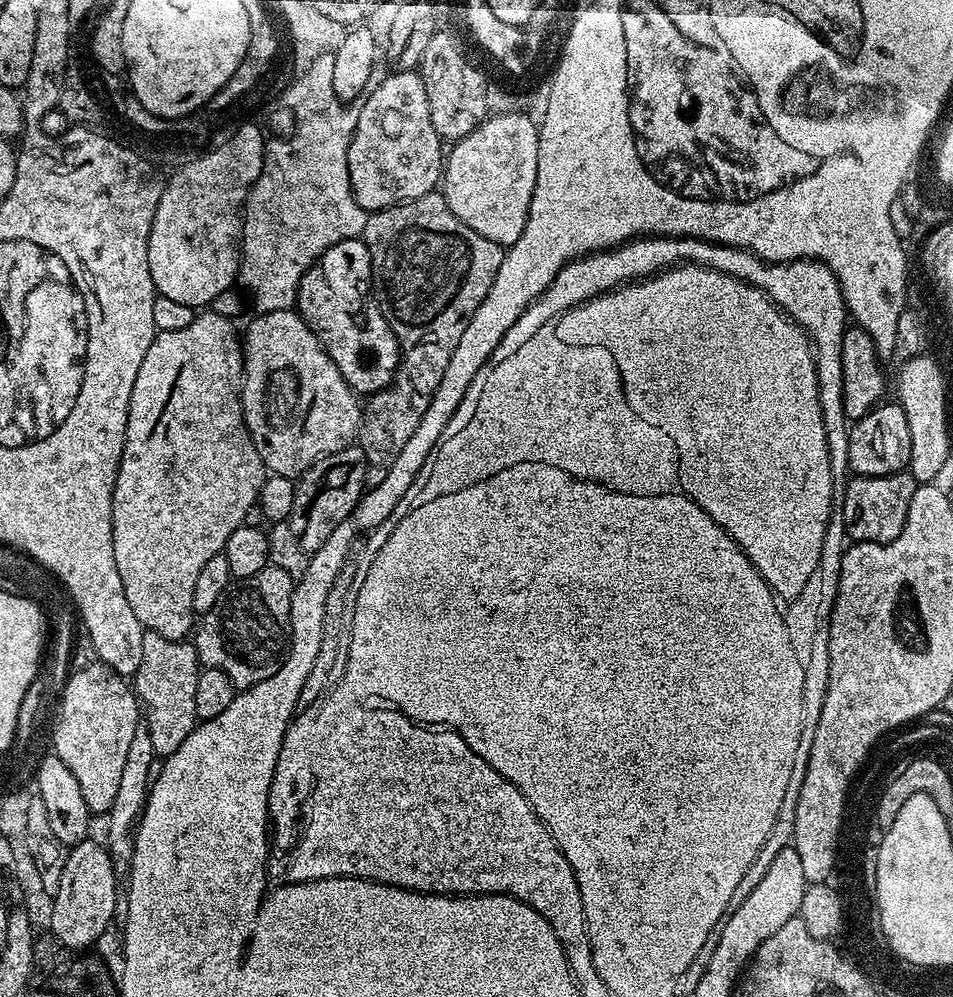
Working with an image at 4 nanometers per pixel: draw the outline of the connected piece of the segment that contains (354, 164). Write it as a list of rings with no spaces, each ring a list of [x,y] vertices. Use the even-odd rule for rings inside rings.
[[[415,69],[392,72],[362,102],[365,103],[360,106],[359,122],[348,151],[352,192],[367,212],[433,192],[443,177],[444,141],[430,120],[424,79]]]

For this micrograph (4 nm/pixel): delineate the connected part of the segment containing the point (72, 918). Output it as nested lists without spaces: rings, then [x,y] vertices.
[[[89,838],[68,848],[66,866],[52,900],[52,932],[68,950],[88,950],[116,916],[116,868],[103,843]]]

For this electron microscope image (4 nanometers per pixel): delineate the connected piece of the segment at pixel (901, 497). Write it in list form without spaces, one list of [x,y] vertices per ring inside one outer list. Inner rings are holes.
[[[908,470],[885,476],[853,475],[843,485],[844,505],[841,508],[839,505],[838,508],[838,515],[844,519],[844,529],[848,532],[849,541],[875,544],[894,542],[894,538],[902,534],[902,526],[906,526],[906,514],[910,514],[910,498],[914,498],[917,486],[916,479]]]

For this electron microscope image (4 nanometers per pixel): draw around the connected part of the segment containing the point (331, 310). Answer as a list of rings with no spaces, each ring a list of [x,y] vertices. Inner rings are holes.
[[[363,239],[343,240],[330,246],[330,250],[323,252],[319,261],[309,268],[300,280],[300,289],[296,295],[296,308],[301,318],[320,339],[320,345],[328,351],[334,366],[338,366],[342,378],[357,394],[381,392],[396,377],[396,368],[400,365],[400,343],[384,317],[383,307],[379,303],[376,305],[372,297],[372,284],[374,288],[372,259]]]

